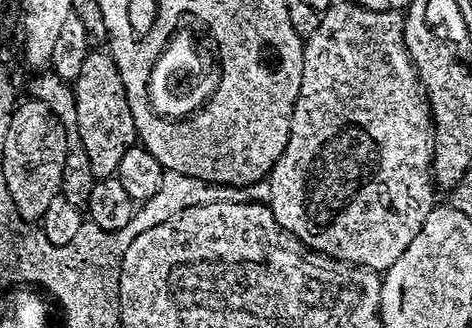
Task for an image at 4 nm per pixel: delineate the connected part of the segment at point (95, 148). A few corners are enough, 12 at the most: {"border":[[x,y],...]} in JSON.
{"border":[[93,51],[73,83],[82,156],[118,174],[137,138],[110,52]]}

